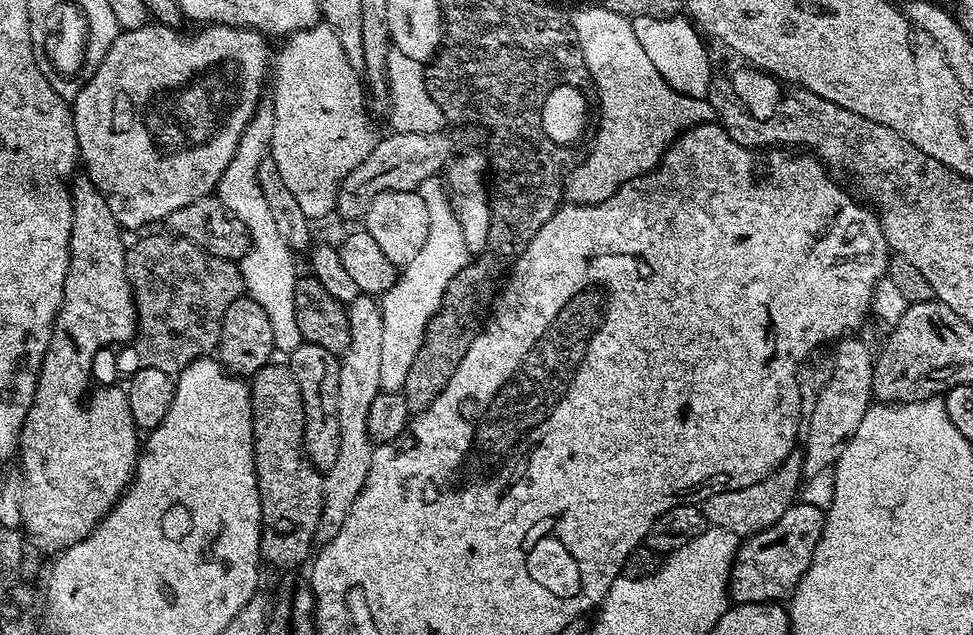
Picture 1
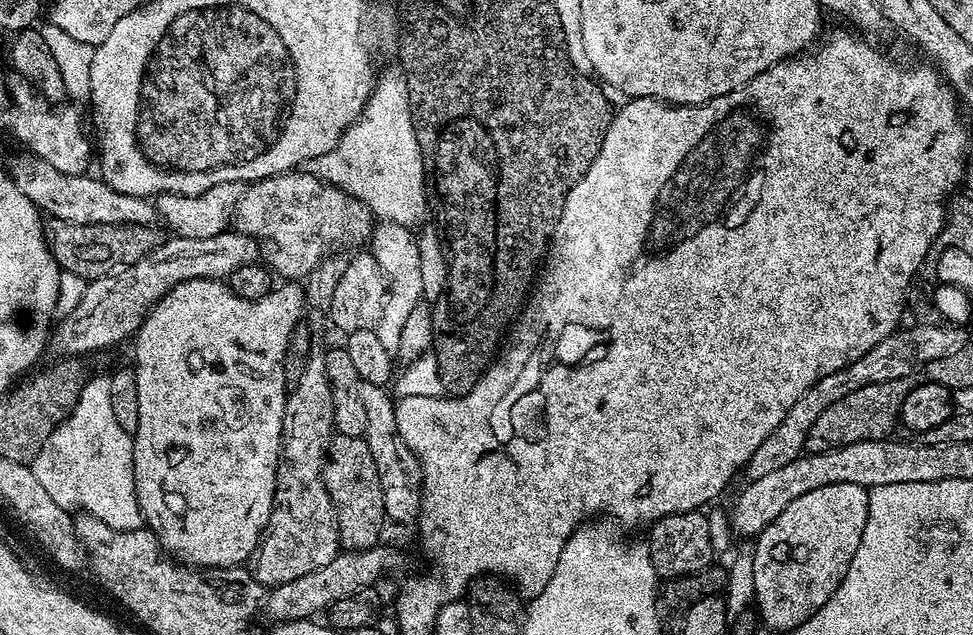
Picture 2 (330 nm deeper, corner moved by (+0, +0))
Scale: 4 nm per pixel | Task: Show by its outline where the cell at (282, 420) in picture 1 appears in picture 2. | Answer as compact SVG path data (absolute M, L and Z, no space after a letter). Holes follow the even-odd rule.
M333 435L326 448L323 465L324 486L336 509L336 521L340 527L341 549L361 552L381 543L380 531L386 525L382 486L378 482L378 470L374 470L374 457L363 436Z

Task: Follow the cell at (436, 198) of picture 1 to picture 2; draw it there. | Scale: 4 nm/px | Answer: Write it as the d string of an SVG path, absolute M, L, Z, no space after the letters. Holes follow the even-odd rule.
M380 222L372 230L370 248L380 267L386 270L388 281L388 296L384 300L382 318L374 330L382 346L386 346L386 350L393 354L398 350L398 338L402 335L402 325L406 322L406 317L410 315L410 310L414 310L416 304L421 303L424 295L422 262L416 241L417 237L413 229L403 228L396 224Z

